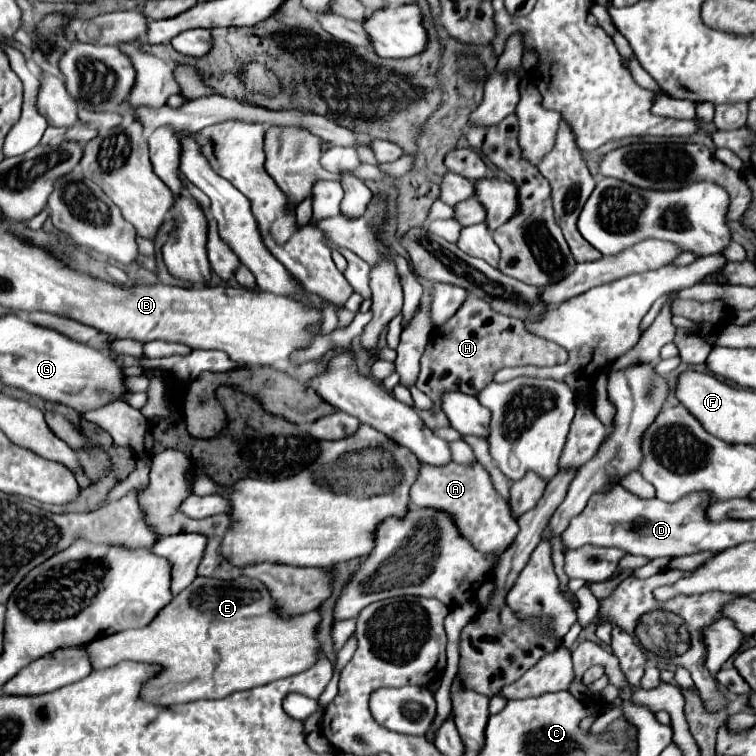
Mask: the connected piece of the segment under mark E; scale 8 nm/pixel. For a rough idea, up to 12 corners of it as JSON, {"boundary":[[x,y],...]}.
{"boundary":[[195,579],[149,625],[89,643],[93,671],[157,665],[157,707],[315,663],[317,611],[257,579]]}

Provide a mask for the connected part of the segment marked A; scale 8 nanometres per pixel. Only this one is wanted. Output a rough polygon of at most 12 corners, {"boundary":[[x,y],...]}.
{"boundary":[[419,463],[415,507],[443,509],[483,553],[519,533],[479,463]]}

